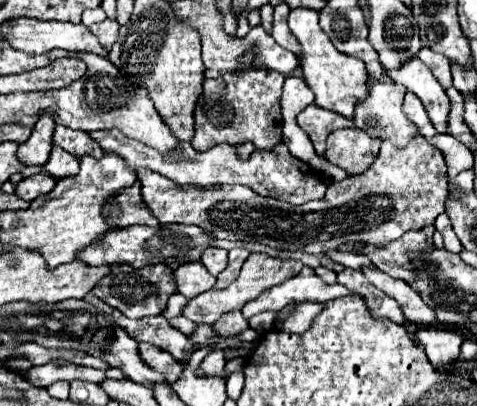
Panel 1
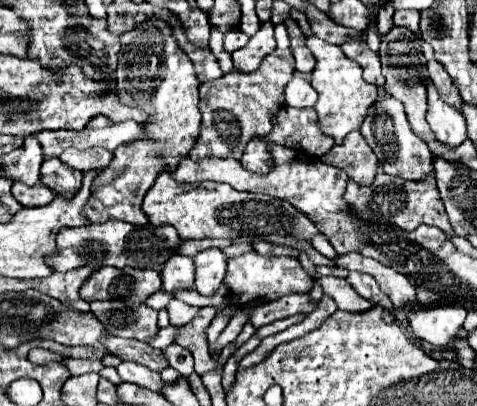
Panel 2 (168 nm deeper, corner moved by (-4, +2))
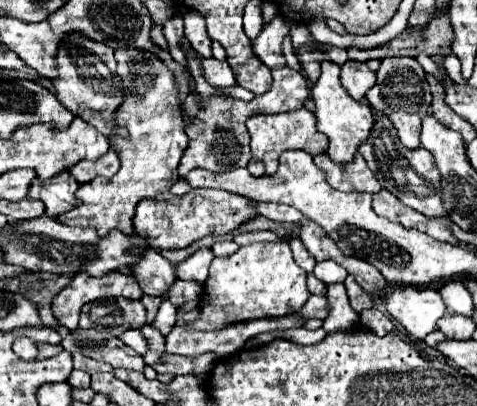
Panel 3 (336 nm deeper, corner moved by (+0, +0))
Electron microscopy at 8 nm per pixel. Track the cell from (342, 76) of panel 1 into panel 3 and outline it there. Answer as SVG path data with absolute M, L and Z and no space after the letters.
M323 61L321 63L321 77L317 83L311 87L311 99L315 103L315 117L317 117L317 129L327 135L329 139L329 149L327 155L335 163L345 163L351 161L357 147L369 137L369 129L373 127L373 113L371 107L365 101L355 101L345 87L341 85L341 65L333 61Z

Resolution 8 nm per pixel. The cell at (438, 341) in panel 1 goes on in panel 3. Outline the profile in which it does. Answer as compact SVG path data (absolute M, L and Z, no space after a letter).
M393 289L385 297L387 311L415 337L425 339L437 329L437 321L447 313L447 305L439 291L433 289Z

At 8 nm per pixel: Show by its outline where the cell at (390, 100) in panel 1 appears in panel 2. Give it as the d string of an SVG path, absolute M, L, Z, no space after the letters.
M393 97L379 99L373 109L369 109L359 133L365 137L385 173L409 179L409 181L425 181L433 173L433 155L429 147L409 129L409 121L401 107L401 101Z

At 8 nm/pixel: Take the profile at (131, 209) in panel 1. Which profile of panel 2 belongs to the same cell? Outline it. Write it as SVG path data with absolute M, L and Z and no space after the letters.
M149 19L137 29L121 35L121 53L115 81L119 101L147 113L147 121L143 125L147 135L115 149L109 169L123 171L111 183L97 183L91 187L83 215L91 223L117 219L131 225L147 225L147 215L141 211L145 193L151 189L159 173L175 169L175 165L187 157L199 137L199 81L193 73L193 63L189 57L185 57L185 53L181 53L181 49L177 49L171 27L163 19Z

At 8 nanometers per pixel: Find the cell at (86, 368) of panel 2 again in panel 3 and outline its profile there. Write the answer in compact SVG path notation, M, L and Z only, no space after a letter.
M73 370L67 382L74 388L85 389L90 386L90 375L82 370Z

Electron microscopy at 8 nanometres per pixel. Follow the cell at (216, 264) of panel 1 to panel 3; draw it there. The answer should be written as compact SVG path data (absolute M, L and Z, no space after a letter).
M199 249L187 261L183 261L183 263L177 265L177 279L197 281L199 285L205 285L211 261L213 261L211 249Z

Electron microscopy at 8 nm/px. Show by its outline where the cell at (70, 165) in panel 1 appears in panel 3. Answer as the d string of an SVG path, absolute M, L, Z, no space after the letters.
M61 171L61 175L55 175L53 179L35 179L29 191L29 199L39 199L45 203L47 215L57 217L77 205L77 191L79 183L67 173Z

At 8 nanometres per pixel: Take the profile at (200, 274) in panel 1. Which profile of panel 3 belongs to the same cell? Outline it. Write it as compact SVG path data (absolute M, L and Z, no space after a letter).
M147 249L143 259L133 267L133 275L137 277L145 295L163 295L175 281L175 265L165 259L159 251Z

